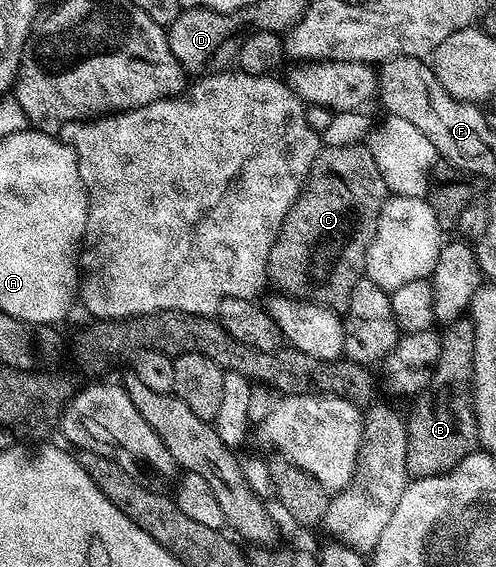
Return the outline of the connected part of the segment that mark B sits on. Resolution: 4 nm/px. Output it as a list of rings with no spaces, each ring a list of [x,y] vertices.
[[[460,318],[441,332],[441,358],[429,387],[414,401],[411,417],[406,417],[407,471],[412,477],[442,476],[456,468],[479,444],[475,409],[469,403],[473,392],[471,367],[475,331],[470,319]]]

